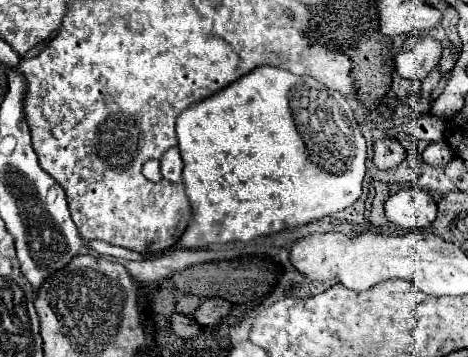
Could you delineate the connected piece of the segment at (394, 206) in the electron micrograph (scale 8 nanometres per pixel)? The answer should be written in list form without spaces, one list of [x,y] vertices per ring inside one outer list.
[[[417,186],[403,188],[387,198],[385,202],[385,216],[389,222],[405,228],[405,230],[417,230],[425,228],[435,220],[437,204],[433,196]]]

